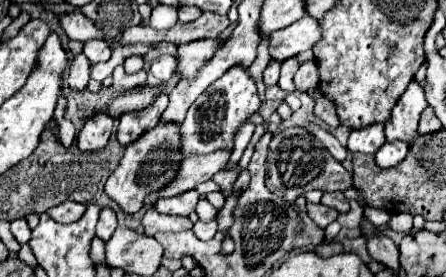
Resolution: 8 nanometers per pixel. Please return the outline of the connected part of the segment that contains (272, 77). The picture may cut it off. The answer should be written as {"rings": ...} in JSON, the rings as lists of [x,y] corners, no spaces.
{"rings":[[[270,62],[268,66],[266,66],[266,70],[264,70],[264,84],[266,86],[272,86],[272,84],[276,84],[278,82],[278,72],[280,72],[280,62]]]}

